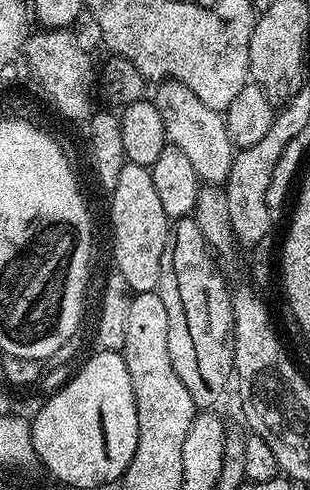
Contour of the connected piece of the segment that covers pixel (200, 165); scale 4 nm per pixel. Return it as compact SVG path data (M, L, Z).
M168 78L156 88L159 89L153 93L153 99L161 114L161 122L165 122L165 134L169 143L188 156L203 184L226 185L237 149L229 138L224 113L205 106L205 102L201 102L201 98L197 98L189 86L176 80Z

